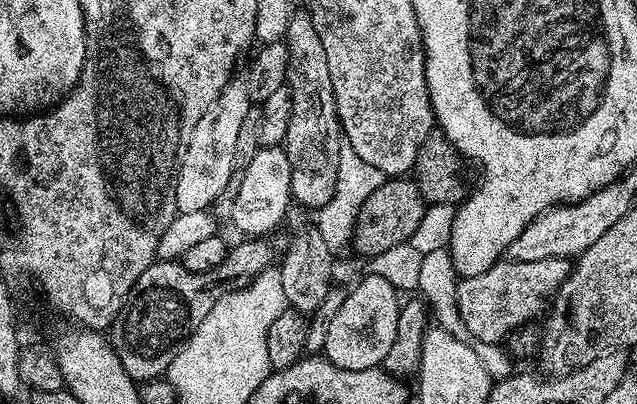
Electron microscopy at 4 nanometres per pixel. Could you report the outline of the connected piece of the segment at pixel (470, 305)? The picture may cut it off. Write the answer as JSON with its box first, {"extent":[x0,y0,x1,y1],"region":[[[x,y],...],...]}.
{"extent":[458,257,570,344],"region":[[[553,257],[530,261],[502,259],[479,275],[458,280],[458,307],[466,331],[474,342],[498,344],[533,323],[546,312],[558,287],[569,278],[570,258]]]}

